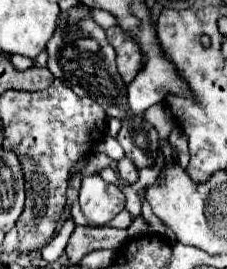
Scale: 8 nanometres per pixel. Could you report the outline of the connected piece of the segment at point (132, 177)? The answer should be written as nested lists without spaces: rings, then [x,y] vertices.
[[[125,157],[125,159],[121,159],[121,161],[117,163],[117,171],[119,171],[119,179],[121,179],[125,185],[135,183],[135,181],[137,181],[137,177],[139,177],[139,173],[137,173],[135,165],[133,165],[127,157]]]

